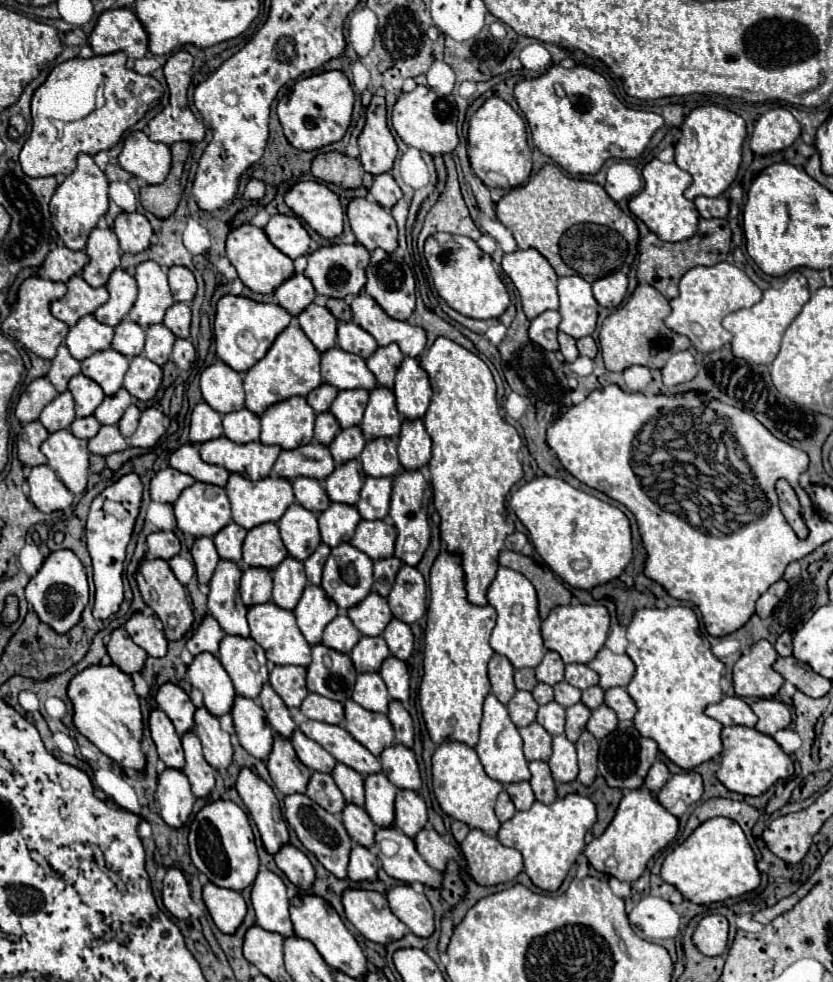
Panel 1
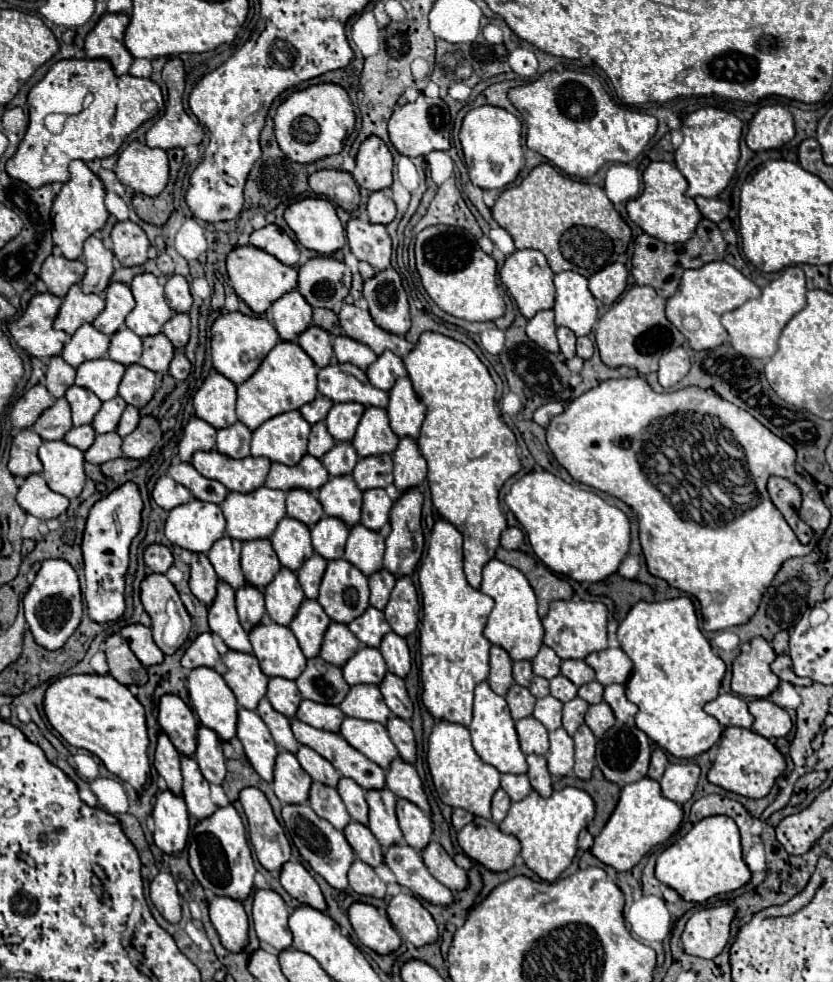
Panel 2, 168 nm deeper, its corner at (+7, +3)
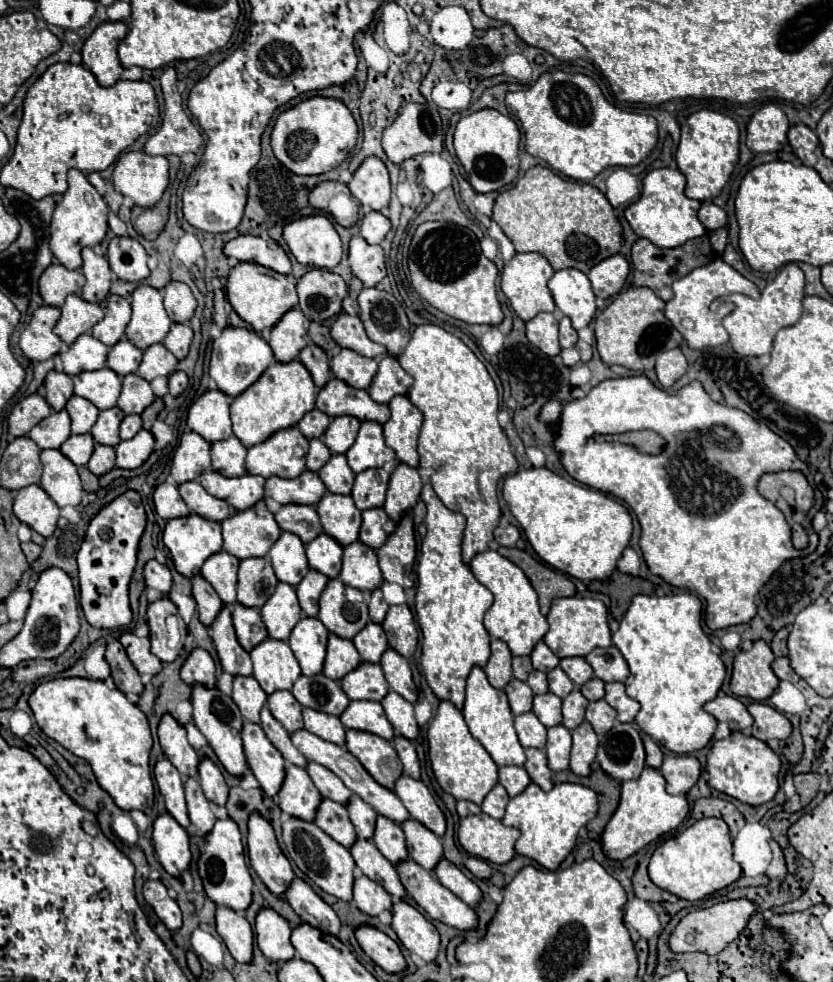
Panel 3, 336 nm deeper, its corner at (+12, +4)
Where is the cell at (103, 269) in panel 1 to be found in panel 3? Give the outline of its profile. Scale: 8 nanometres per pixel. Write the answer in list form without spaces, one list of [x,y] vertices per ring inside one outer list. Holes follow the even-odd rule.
[[[88,247],[82,251],[82,259],[84,259],[82,271],[86,275],[82,299],[90,301],[90,303],[102,303],[108,297],[110,285],[112,285],[112,271],[108,267],[108,261],[106,261],[106,257],[96,255]]]

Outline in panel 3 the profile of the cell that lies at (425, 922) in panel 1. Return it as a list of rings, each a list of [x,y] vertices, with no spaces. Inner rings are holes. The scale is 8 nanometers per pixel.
[[[402,899],[394,901],[392,929],[410,953],[422,957],[426,963],[432,963],[436,959],[440,949],[438,929],[418,909]]]

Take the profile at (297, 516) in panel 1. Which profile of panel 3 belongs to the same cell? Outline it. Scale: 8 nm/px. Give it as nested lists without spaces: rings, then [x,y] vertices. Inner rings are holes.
[[[282,533],[268,553],[278,581],[288,585],[298,585],[308,573],[308,559],[304,553],[304,543],[292,533]]]

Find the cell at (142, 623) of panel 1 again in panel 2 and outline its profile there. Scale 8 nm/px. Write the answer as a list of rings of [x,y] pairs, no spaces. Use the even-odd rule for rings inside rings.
[[[129,624],[125,628],[121,628],[121,636],[129,642],[133,654],[145,664],[145,666],[153,666],[163,662],[163,652],[161,648],[153,642],[151,636],[151,628],[143,626],[143,624]]]

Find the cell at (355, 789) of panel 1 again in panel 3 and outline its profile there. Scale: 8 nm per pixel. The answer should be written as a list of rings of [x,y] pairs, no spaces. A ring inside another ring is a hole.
[[[354,795],[348,801],[348,813],[350,813],[350,821],[356,827],[356,835],[358,839],[366,839],[370,841],[374,837],[374,829],[376,829],[376,811],[372,807],[368,807],[368,803],[364,803],[358,795]]]

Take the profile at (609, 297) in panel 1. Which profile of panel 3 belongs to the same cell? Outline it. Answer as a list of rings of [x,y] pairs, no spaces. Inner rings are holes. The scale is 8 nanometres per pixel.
[[[620,253],[600,261],[588,273],[588,279],[592,281],[594,295],[602,297],[602,299],[614,297],[624,287],[628,273],[630,273],[630,265]]]

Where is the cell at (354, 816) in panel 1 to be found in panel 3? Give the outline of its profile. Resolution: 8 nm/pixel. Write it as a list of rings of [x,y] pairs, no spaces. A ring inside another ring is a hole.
[[[358,839],[352,845],[350,853],[352,853],[360,873],[364,873],[368,879],[376,881],[378,885],[382,885],[392,897],[400,897],[400,899],[406,897],[406,889],[400,883],[396,867],[392,863],[388,863],[388,859],[384,859],[384,855],[380,855],[378,847],[372,841]]]

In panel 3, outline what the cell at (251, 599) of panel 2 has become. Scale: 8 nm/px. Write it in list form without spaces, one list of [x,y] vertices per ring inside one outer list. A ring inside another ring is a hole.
[[[236,603],[234,605],[234,613],[232,613],[232,621],[234,621],[238,643],[248,653],[268,637],[268,631],[264,627],[264,621],[260,619],[258,609],[244,607],[244,605]]]

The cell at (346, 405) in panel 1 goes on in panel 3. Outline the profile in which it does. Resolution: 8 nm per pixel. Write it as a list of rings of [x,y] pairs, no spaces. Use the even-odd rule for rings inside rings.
[[[340,417],[340,419],[332,419],[328,431],[324,433],[322,441],[324,445],[336,453],[336,455],[344,455],[356,441],[360,429],[360,421],[352,419],[352,417]]]

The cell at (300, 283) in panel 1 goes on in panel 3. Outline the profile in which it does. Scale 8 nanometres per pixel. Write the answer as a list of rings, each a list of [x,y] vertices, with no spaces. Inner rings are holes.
[[[292,309],[270,331],[270,347],[274,351],[276,361],[290,363],[298,359],[300,351],[306,345],[310,345],[310,337],[306,331],[306,317],[302,315],[302,311]]]

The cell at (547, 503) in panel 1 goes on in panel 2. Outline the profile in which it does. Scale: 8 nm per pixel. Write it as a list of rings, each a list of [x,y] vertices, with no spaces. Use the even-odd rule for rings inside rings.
[[[545,470],[519,478],[505,502],[525,528],[537,558],[565,578],[599,582],[617,572],[629,550],[629,520],[619,508],[603,502],[595,492],[579,490]]]

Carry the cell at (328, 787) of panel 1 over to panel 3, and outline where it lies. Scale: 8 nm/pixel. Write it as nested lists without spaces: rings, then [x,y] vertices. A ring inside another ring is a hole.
[[[324,799],[320,803],[320,815],[316,815],[316,825],[346,849],[350,849],[356,841],[354,825],[348,819],[346,807],[340,807],[340,803]]]

